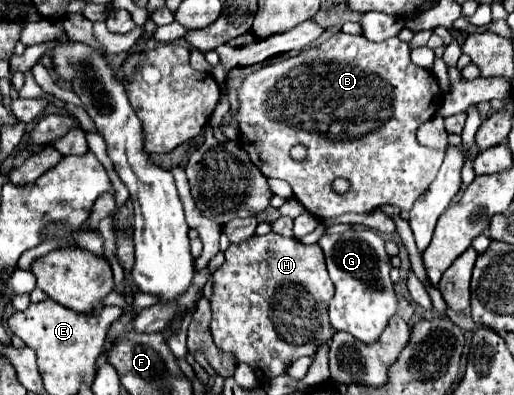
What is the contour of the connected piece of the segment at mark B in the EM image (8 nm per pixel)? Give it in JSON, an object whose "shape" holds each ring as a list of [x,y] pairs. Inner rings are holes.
{"shape":[[[337,33],[321,45],[261,67],[247,75],[239,89],[239,109],[235,119],[239,123],[241,149],[245,149],[253,165],[265,177],[287,181],[297,201],[319,219],[343,213],[371,213],[385,203],[411,211],[417,197],[423,195],[435,179],[445,151],[423,147],[415,139],[417,127],[437,113],[441,87],[427,69],[413,65],[409,55],[409,45],[399,37],[373,43],[363,35]],[[295,145],[307,149],[303,161],[291,157],[291,147]],[[339,177],[347,179],[351,185],[343,195],[333,189],[333,181]]]}

